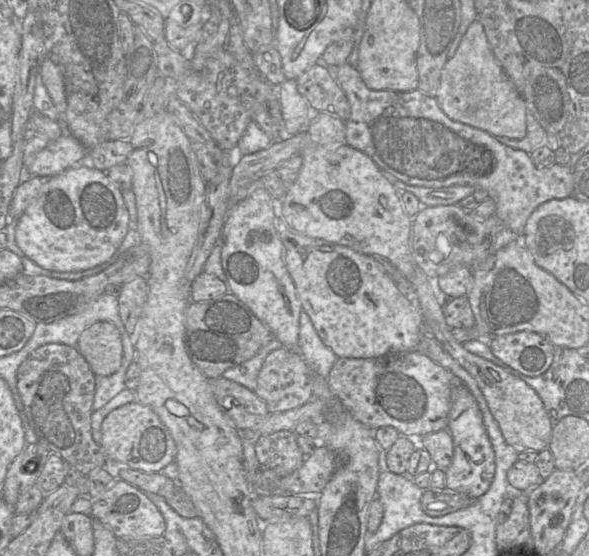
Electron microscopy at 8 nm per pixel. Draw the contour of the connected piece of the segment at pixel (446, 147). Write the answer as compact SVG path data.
M349 63L328 66L329 71L344 91L351 114L345 120L346 145L369 155L385 172L405 184L428 188L469 185L486 191L496 203L495 215L515 234L523 237L530 215L552 199L565 199L573 195L573 168L554 164L547 168L536 167L530 154L502 144L498 138L472 126L449 118L435 97L415 89L413 91L372 90L366 86L359 71Z

